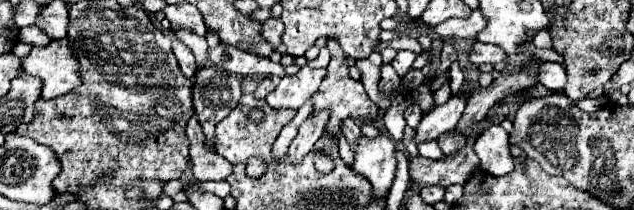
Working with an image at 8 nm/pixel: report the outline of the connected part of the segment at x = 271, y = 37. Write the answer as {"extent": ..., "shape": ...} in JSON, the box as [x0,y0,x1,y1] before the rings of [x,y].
{"extent":[261,18,283,46],"shape":[[[269,18],[261,24],[261,40],[267,44],[279,46],[281,34],[283,34],[283,22],[279,18]]]}

